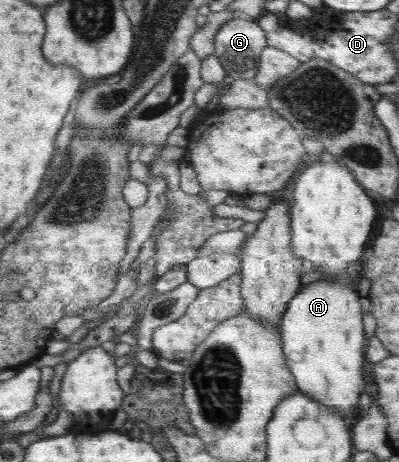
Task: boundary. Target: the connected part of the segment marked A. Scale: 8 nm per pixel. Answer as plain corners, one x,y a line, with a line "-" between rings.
340,277
336,280
319,280
305,286
292,300
289,300
279,328
283,340
284,358
299,390
307,398
313,398
315,402
321,402
323,406
335,409
335,414
339,414
352,425
359,417
357,409
359,396
365,388
363,364
366,362
368,339
365,337
361,321
359,294
350,288
350,281
349,277

